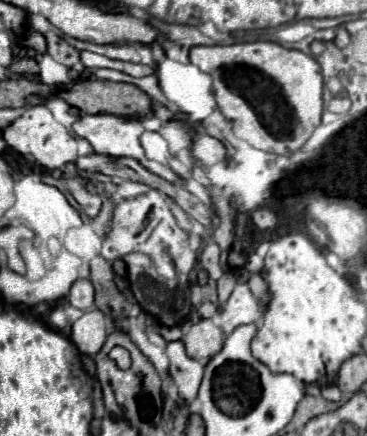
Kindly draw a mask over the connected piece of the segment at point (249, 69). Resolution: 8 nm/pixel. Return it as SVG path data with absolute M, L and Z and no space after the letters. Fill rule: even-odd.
M256 41L232 46L194 46L194 50L190 50L190 62L212 76L216 104L224 118L232 124L234 134L258 150L266 150L272 154L296 152L320 124L324 80L314 56L308 56L300 50L284 48L276 42Z

